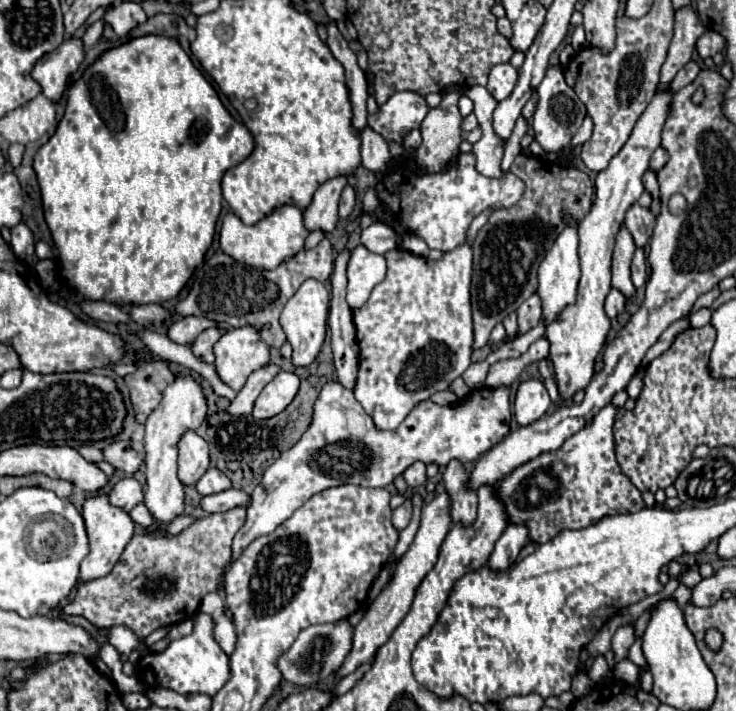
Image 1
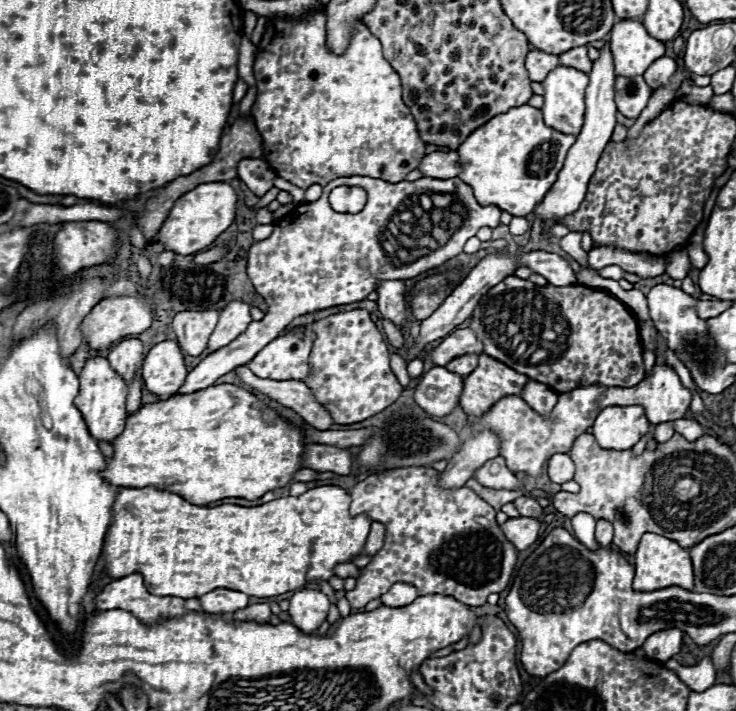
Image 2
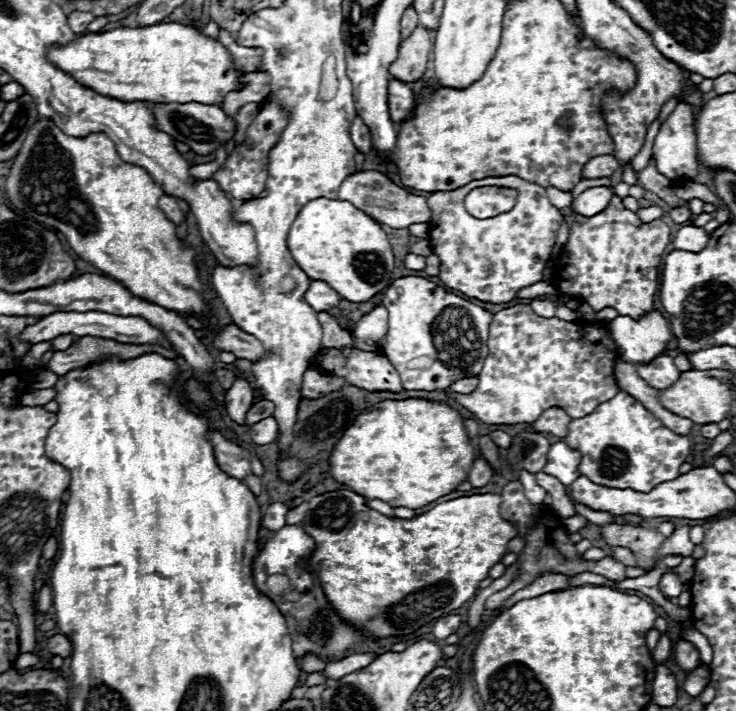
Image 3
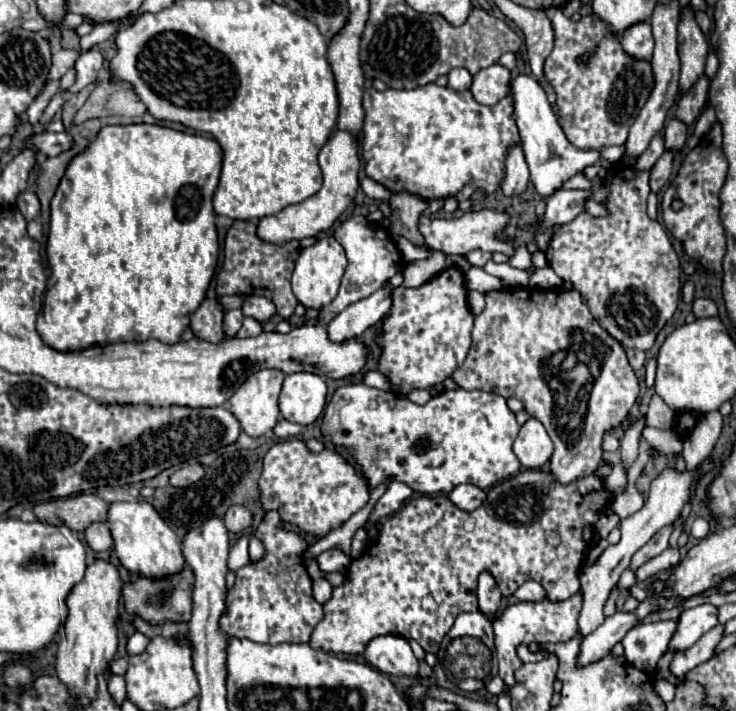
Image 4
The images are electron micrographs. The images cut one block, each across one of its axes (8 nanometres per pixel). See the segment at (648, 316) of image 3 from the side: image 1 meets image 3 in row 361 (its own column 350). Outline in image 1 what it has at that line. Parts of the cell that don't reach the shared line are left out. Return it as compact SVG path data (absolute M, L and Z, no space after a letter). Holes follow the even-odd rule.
M348 620L304 628L300 636L296 638L296 642L292 644L292 648L280 656L278 668L284 680L298 684L298 686L312 686L328 678L342 666L342 662L346 660L346 654L350 654L352 638L354 638L354 626L350 626Z

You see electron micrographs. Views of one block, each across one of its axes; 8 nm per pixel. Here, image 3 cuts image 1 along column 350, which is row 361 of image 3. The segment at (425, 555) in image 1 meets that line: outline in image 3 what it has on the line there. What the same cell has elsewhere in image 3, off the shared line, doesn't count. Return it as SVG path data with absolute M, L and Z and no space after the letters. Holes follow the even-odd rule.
M656 356L648 364L634 364L634 368L652 388L668 388L680 376L680 370L674 366L670 356Z

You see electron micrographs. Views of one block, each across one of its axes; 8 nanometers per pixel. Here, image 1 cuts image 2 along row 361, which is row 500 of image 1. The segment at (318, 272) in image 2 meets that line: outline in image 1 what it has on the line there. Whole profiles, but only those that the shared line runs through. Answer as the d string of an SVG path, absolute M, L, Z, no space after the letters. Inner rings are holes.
M224 490L224 492L218 492L218 494L212 494L212 496L204 496L202 498L202 510L212 514L212 512L226 512L226 510L232 510L232 508L246 508L250 504L250 494L246 494L244 490Z

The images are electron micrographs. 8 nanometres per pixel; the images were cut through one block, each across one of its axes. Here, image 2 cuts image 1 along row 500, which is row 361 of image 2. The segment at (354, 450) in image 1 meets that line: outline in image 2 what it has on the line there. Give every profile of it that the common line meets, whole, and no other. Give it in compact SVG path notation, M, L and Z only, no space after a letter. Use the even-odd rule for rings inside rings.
M298 328L294 334L278 336L250 360L248 368L268 380L304 380L310 374L308 354L312 332Z

